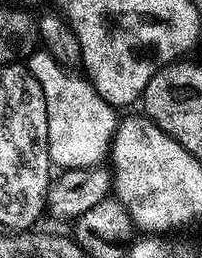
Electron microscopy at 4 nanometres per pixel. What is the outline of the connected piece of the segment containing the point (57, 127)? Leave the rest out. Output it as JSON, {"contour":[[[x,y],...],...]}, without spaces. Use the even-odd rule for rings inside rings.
{"contour":[[[37,49],[26,60],[28,72],[42,85],[42,93],[46,97],[46,121],[48,122],[48,160],[53,168],[98,167],[105,162],[110,151],[110,144],[116,136],[118,122],[117,108],[111,107],[89,83],[83,74],[73,73],[68,68],[54,61],[50,53]]]}

